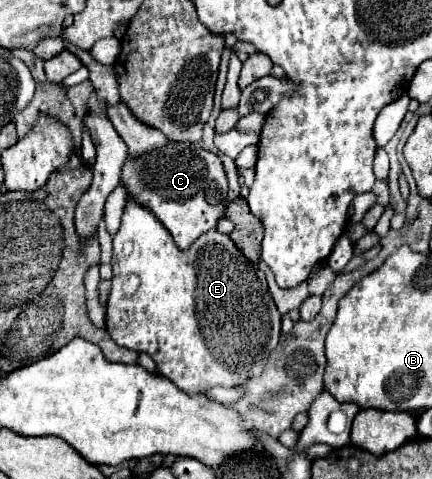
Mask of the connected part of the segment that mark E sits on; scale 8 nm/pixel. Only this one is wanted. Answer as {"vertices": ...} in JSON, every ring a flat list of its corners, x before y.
{"vertices":[[127,198,121,226,113,240,113,260,107,330,119,346,149,354,159,372,189,396,201,394,213,386,239,386,263,372,281,336,281,314,269,294,265,274,237,250,227,234,209,230,187,250,179,250,155,214,133,198]]}

